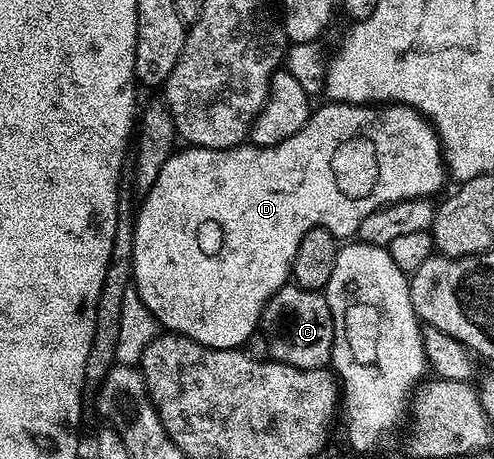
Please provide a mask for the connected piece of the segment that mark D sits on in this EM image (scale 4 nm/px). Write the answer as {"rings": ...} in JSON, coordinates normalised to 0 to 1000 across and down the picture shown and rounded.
{"rings":[[[656,222],[648,237],[634,242],[623,255],[619,275],[603,283],[587,301],[563,309],[545,322],[520,322],[508,309],[480,314],[474,322],[401,322],[372,318],[350,329],[344,344],[320,370],[320,388],[312,388],[312,405],[289,420],[285,444],[271,471],[271,562],[267,564],[267,619],[275,638],[296,658],[304,684],[312,684],[318,708],[326,717],[358,732],[381,732],[419,758],[486,758],[500,752],[512,723],[520,721],[526,688],[547,649],[565,627],[585,617],[591,599],[595,553],[603,553],[603,527],[619,519],[619,510],[638,497],[666,497],[680,516],[713,519],[729,503],[733,475],[757,466],[765,455],[808,436],[846,436],[874,431],[874,425],[903,394],[903,359],[899,327],[891,320],[891,303],[874,268],[846,240],[826,227],[682,227]]]}

